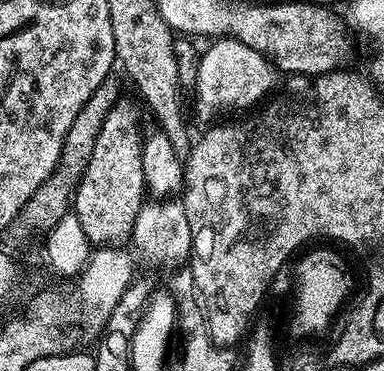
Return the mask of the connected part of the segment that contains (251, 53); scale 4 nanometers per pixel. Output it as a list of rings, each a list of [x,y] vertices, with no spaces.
[[[219,38],[208,45],[200,55],[195,79],[195,91],[203,105],[218,106],[221,110],[229,110],[232,106],[253,108],[274,89],[275,70],[264,54],[255,52],[255,48],[247,48],[247,44],[234,38]]]

